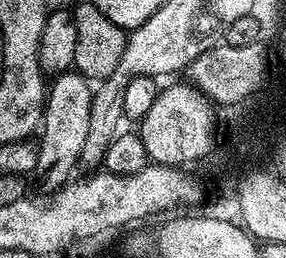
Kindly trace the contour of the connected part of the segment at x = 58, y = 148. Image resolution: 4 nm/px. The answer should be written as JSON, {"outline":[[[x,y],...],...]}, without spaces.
{"outline":[[[69,70],[59,73],[51,81],[44,101],[44,119],[38,132],[38,160],[34,171],[36,184],[45,194],[59,192],[69,183],[71,174],[80,164],[80,154],[89,127],[93,85],[79,72]]]}

